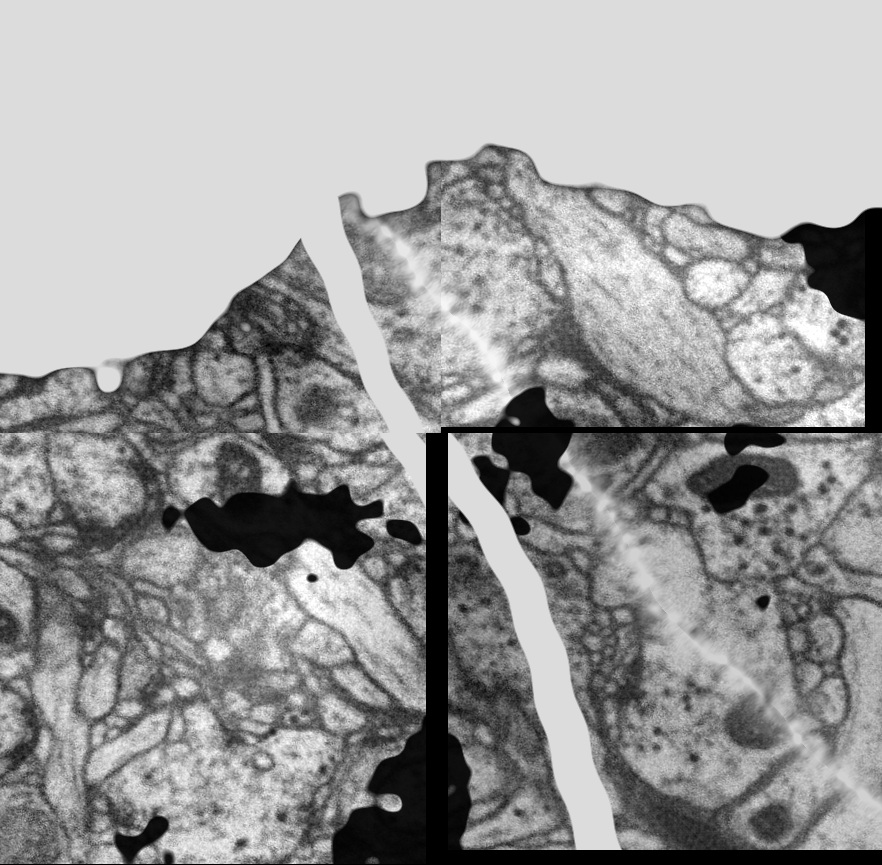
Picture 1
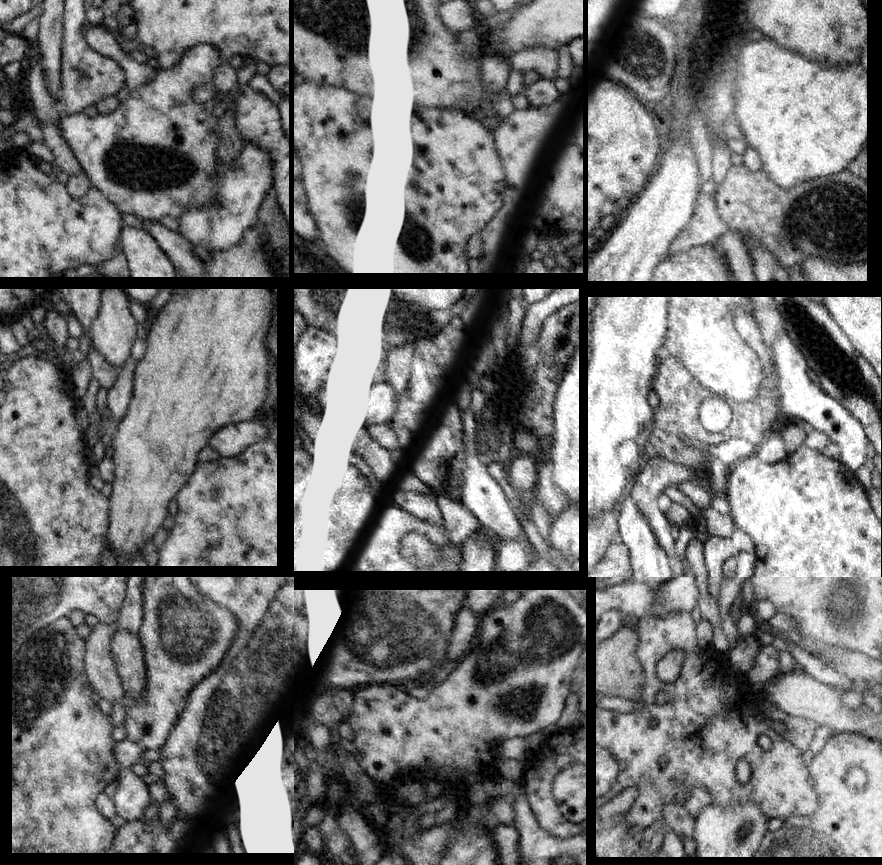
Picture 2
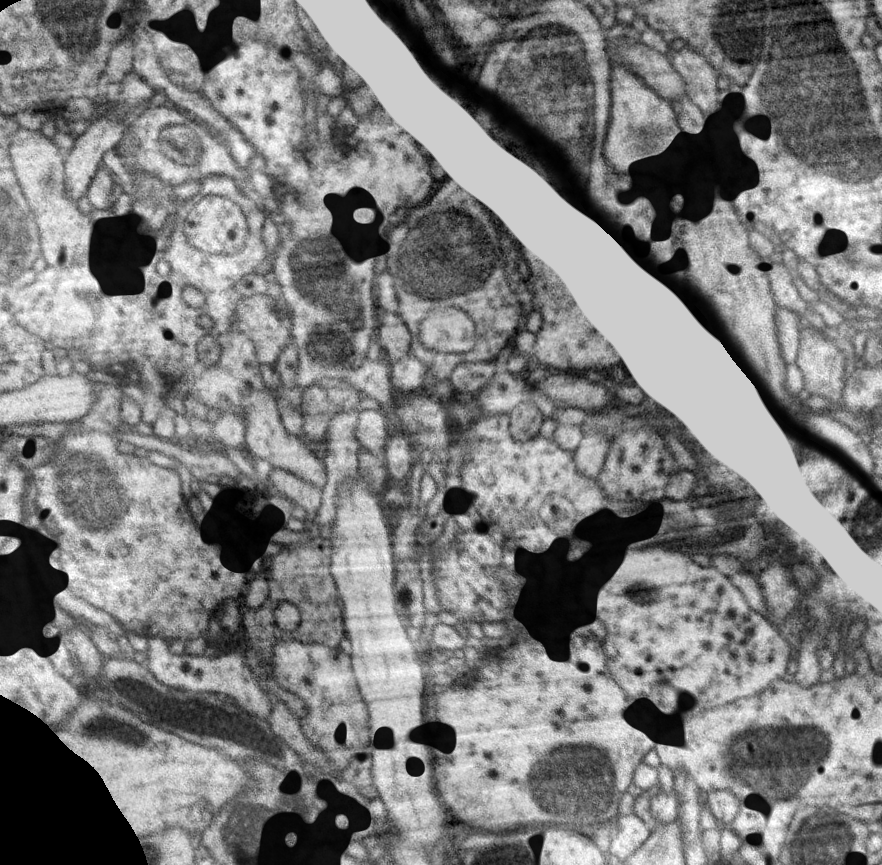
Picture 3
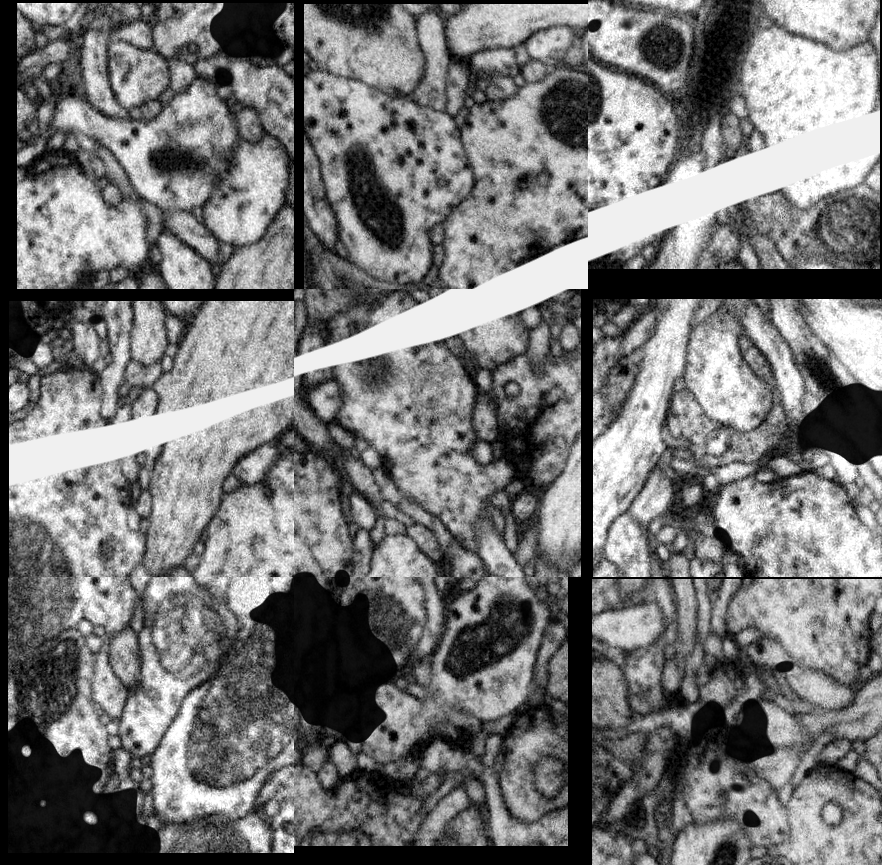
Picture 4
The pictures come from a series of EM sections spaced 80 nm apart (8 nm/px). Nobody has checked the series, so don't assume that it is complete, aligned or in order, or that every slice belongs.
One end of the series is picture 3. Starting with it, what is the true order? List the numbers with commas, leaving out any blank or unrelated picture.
3, 2, 4, 1

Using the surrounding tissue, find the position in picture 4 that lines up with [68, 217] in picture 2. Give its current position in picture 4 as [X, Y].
[105, 219]

